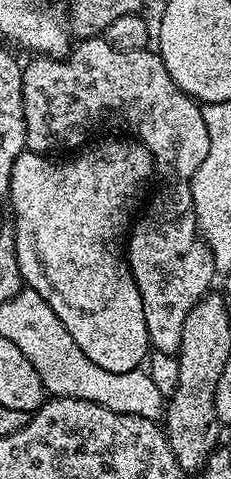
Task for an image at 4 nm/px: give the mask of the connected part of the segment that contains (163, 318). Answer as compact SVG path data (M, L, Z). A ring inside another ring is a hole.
M85 38L78 44L81 45L78 48L76 45L67 58L41 54L33 58L29 65L24 65L21 73L21 97L25 115L25 146L30 152L42 154L56 153L56 148L77 150L86 143L84 140L88 136L113 134L118 128L121 131L118 133L128 134L145 145L145 149L153 155L153 167L158 177L182 180L182 184L174 186L173 196L167 197L165 204L153 204L149 209L146 207L136 217L127 236L129 269L143 298L143 314L147 318L150 345L156 351L173 354L181 347L183 322L187 322L187 314L191 314L194 306L212 289L209 287L212 286L215 275L213 257L209 255L197 230L193 195L188 183L185 183L192 180L195 170L199 170L199 166L203 164L203 158L207 158L209 149L207 124L203 122L201 113L202 105L173 84L171 74L167 74L167 68L163 66L156 51L120 52L118 48L112 48L104 38Z

